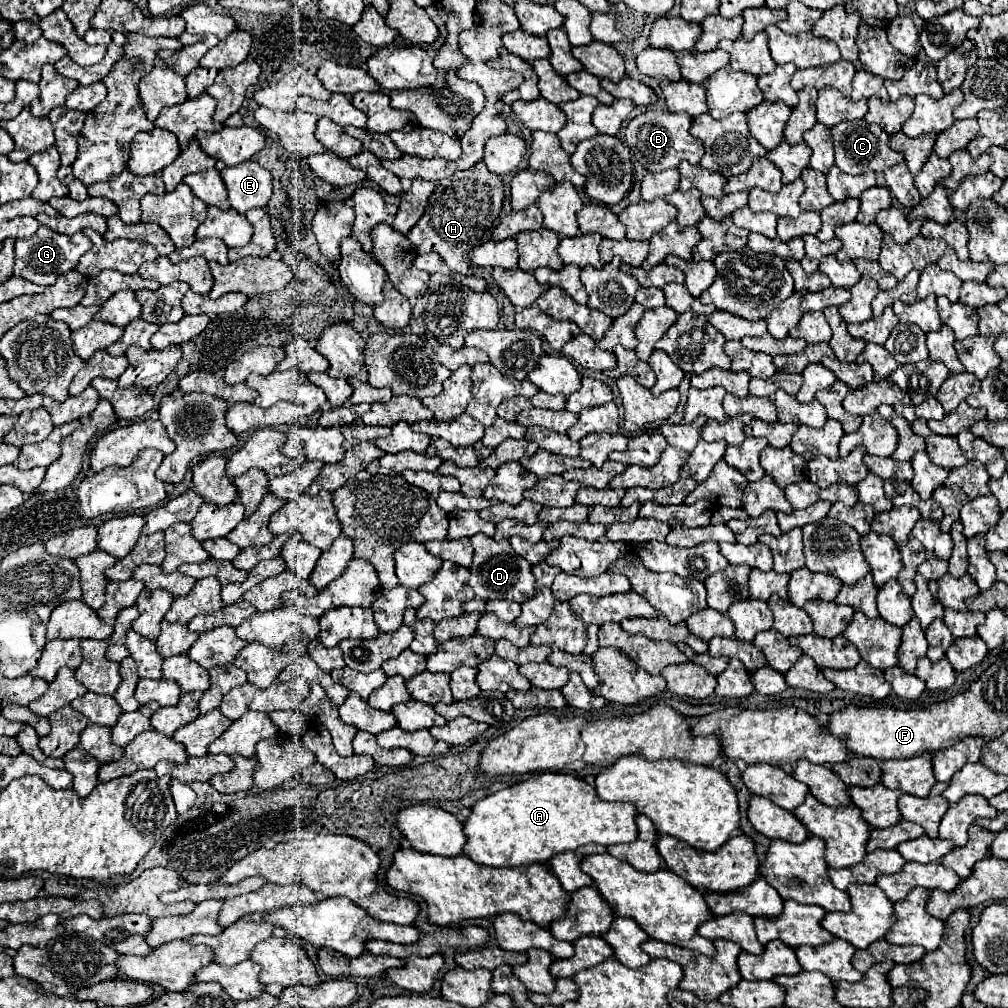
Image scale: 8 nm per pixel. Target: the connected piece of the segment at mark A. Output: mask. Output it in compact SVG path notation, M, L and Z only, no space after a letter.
M544 772L478 800L464 820L466 844L462 854L476 864L496 868L544 864L558 852L576 850L590 842L612 846L636 840L634 818L634 804L604 802L598 798L594 786L582 778Z

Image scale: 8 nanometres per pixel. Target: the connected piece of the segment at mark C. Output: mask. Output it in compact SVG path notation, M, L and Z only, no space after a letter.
M864 118L836 124L832 128L832 140L834 140L834 152L836 152L836 166L848 174L868 172L868 168L872 172L884 172L884 168L904 160L900 152L888 148L888 134L878 124L868 124Z

